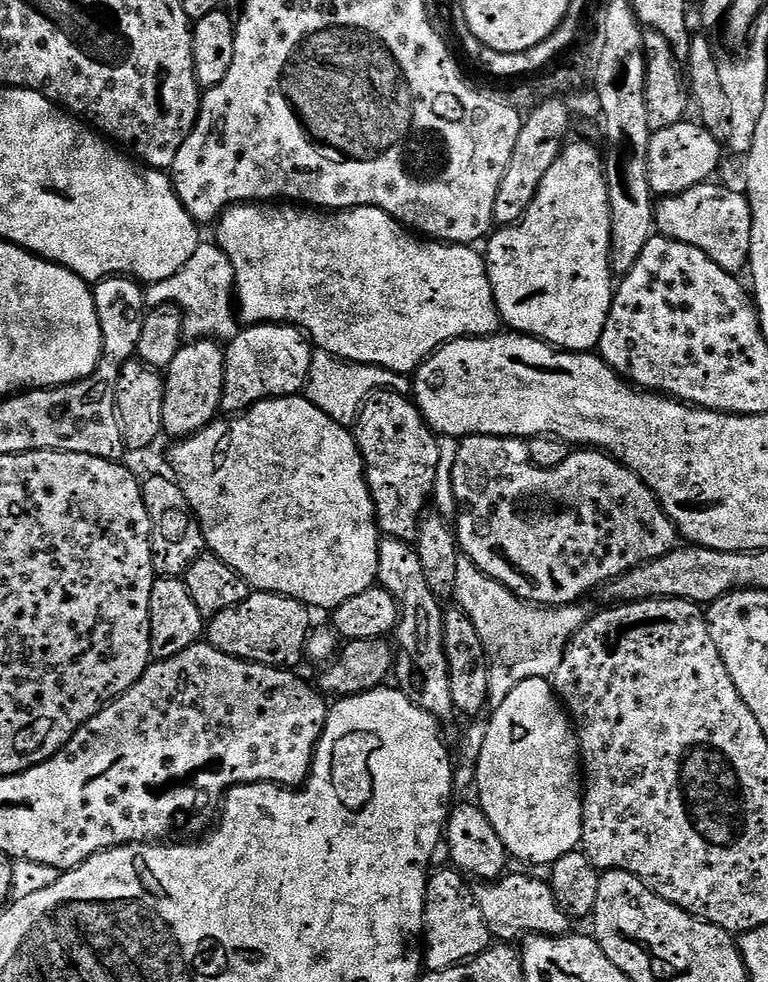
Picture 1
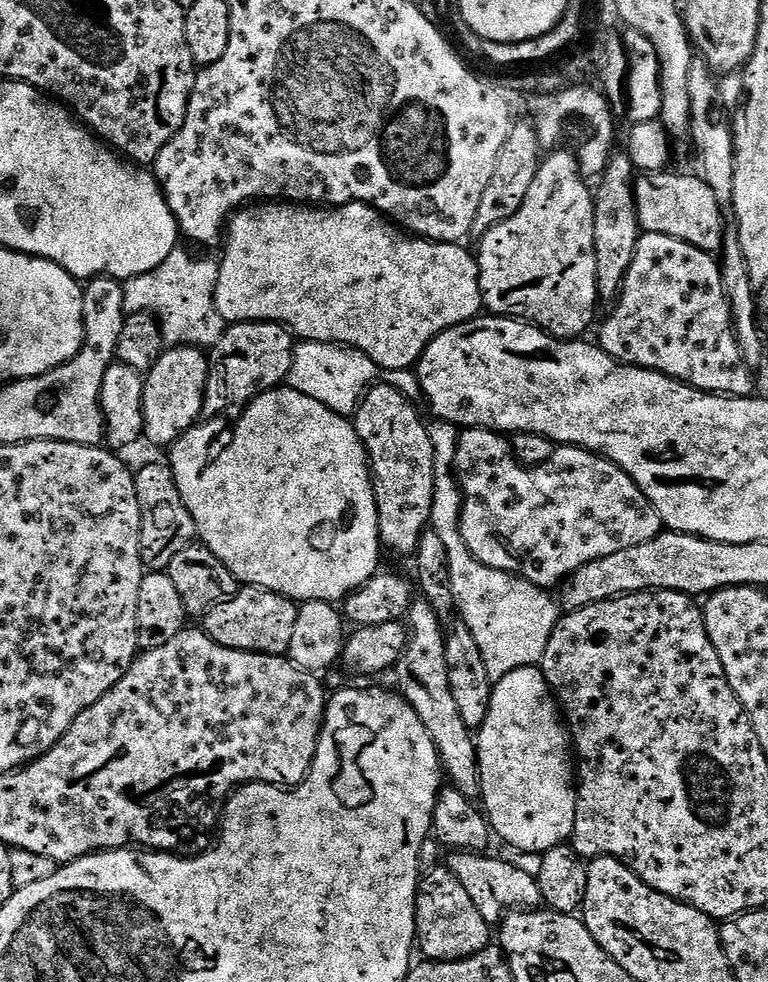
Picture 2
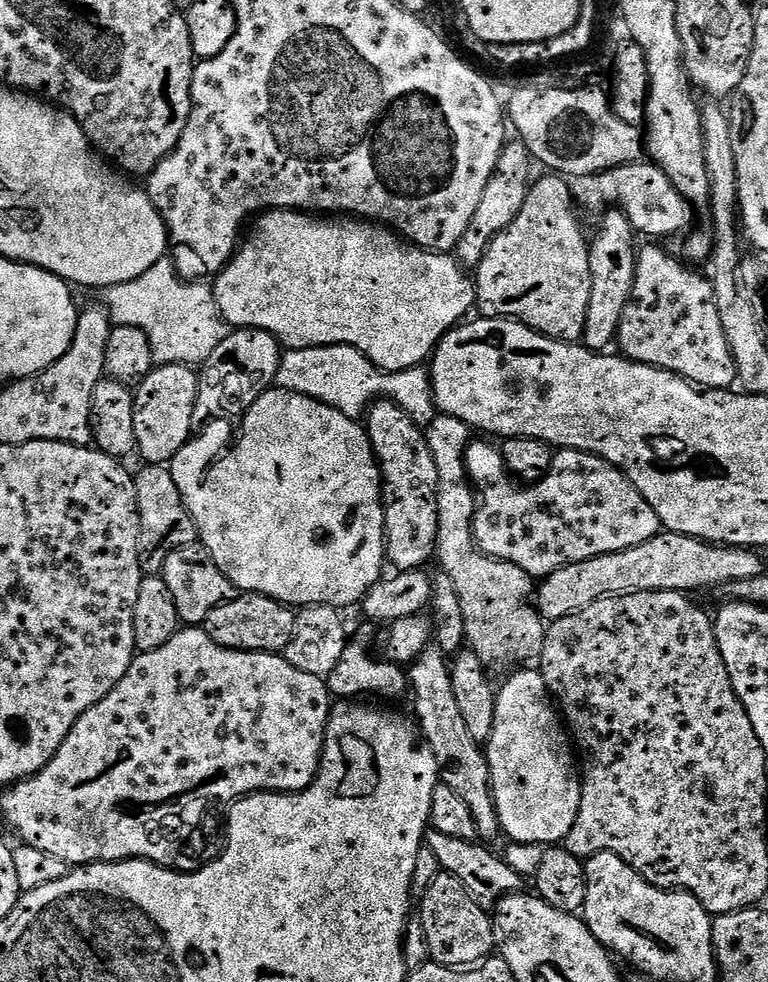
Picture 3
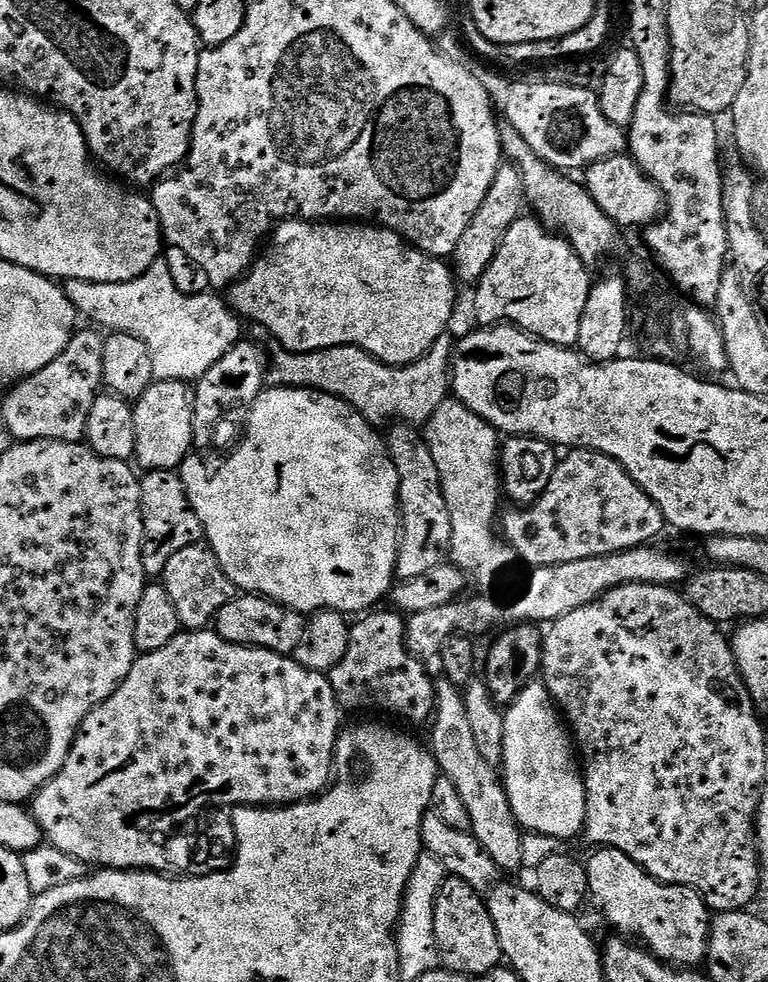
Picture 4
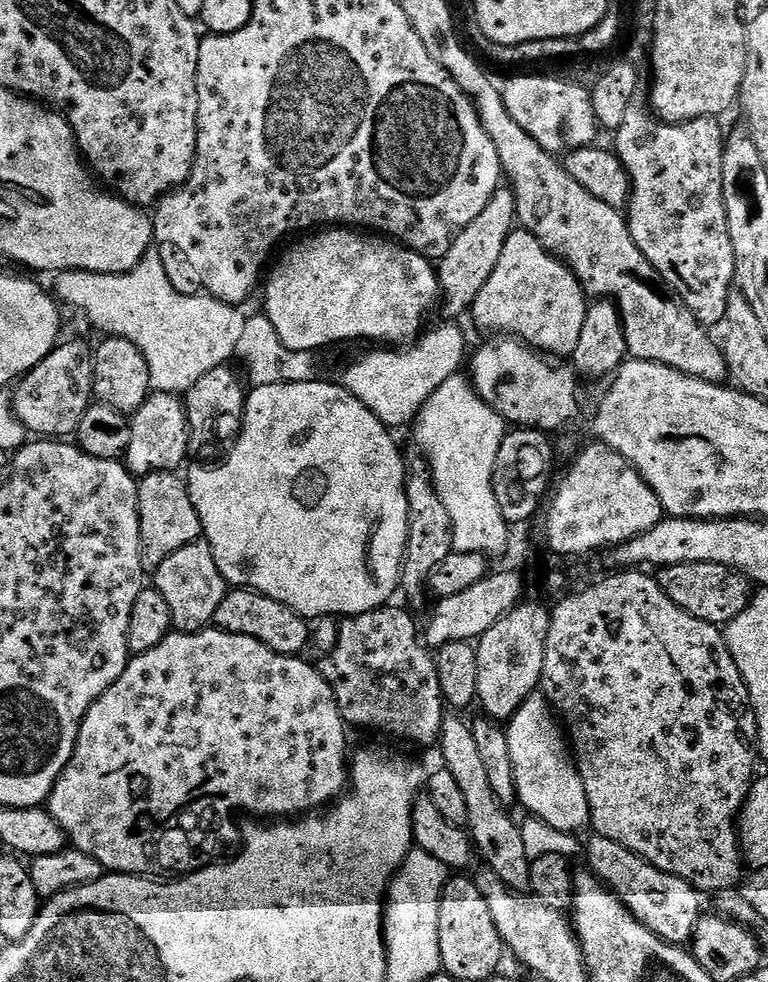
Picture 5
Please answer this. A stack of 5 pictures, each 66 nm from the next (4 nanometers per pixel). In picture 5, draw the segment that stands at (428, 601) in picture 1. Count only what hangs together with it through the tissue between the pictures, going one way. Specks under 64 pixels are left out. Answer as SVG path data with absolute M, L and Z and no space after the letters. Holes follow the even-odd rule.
M456 714L445 715L444 725L440 731L438 749L443 767L454 774L459 788L462 789L466 801L466 814L468 815L468 827L466 829L472 838L475 851L480 856L483 863L502 882L506 882L508 888L515 892L527 893L530 889L530 866L532 860L528 856L528 844L524 841L524 836L520 833L518 825L512 821L512 816L507 807L501 804L498 798L494 798L494 790L490 790L490 781L486 775L486 766L482 763L478 746L474 743L474 734L472 733L469 721Z

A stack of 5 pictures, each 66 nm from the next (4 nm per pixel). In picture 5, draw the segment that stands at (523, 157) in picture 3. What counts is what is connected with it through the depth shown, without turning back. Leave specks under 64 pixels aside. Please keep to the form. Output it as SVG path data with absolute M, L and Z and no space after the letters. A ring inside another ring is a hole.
M501 186L490 198L490 202L486 202L486 210L482 210L482 214L478 214L478 218L474 218L474 222L470 222L470 226L466 226L452 239L450 250L446 250L446 254L441 256L438 261L438 275L440 278L440 290L442 293L442 308L444 304L445 317L460 318L460 316L471 309L472 304L478 298L478 294L482 294L482 286L486 286L490 274L494 274L494 266L498 266L498 258L502 258L502 246L506 246L506 238L517 227L516 219L516 199L512 193L511 187Z

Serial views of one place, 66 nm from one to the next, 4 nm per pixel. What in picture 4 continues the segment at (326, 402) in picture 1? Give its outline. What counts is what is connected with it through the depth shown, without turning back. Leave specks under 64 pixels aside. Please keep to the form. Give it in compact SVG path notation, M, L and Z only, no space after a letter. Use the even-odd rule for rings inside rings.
M448 334L440 336L438 342L434 342L432 349L423 358L415 360L413 364L399 366L383 364L380 360L375 360L369 352L350 346L323 348L317 352L287 352L285 348L276 346L273 347L272 356L270 352L266 380L274 388L312 388L315 392L325 392L342 398L373 426L381 426L380 424L388 426L393 421L423 426L434 414L434 410L438 410L438 406L442 406L450 396L450 369L454 355L454 340L450 337Z

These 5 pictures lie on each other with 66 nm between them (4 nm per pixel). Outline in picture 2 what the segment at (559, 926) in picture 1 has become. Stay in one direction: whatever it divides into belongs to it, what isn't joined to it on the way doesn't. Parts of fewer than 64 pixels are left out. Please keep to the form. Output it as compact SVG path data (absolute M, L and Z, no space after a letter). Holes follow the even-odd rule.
M453 851L449 855L452 857L449 858L447 867L458 878L458 882L466 886L466 894L470 894L474 906L478 906L478 914L482 914L489 926L499 925L509 913L536 910L544 904L539 879L533 873L531 876L526 869L519 868L508 860L495 860L488 855Z

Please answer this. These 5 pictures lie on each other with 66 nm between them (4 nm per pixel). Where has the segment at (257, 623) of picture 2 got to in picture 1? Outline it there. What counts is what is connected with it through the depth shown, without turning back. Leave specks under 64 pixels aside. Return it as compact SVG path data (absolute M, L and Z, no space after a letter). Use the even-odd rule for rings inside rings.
M253 591L240 604L217 612L206 624L207 643L213 644L240 660L253 660L256 664L272 664L275 668L296 666L305 655L308 635L313 627L313 613L308 605L293 596L277 592Z

